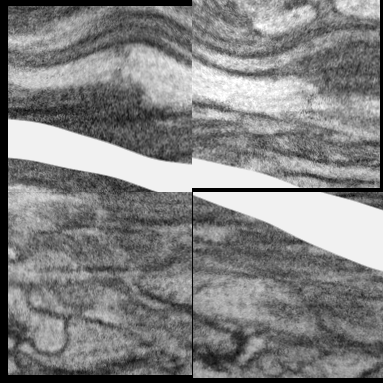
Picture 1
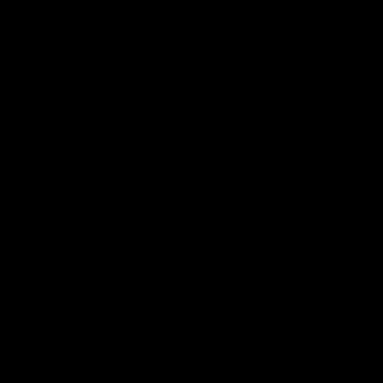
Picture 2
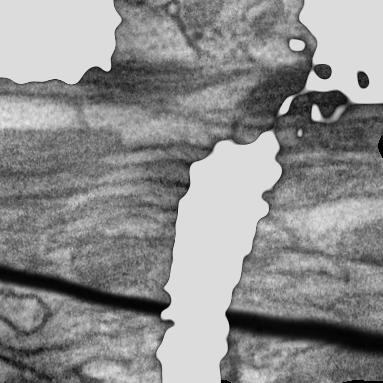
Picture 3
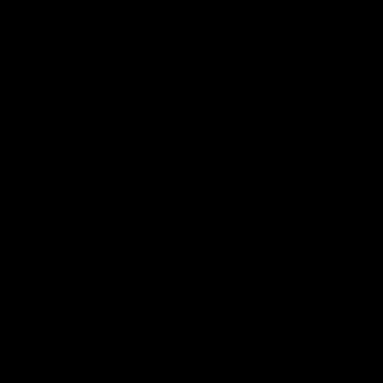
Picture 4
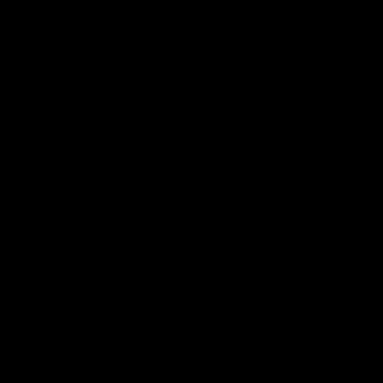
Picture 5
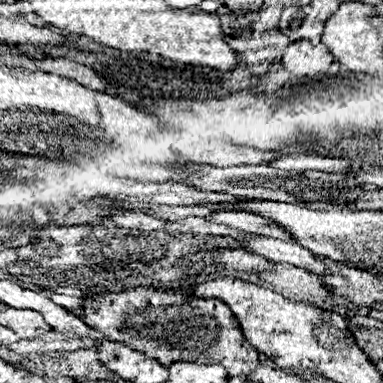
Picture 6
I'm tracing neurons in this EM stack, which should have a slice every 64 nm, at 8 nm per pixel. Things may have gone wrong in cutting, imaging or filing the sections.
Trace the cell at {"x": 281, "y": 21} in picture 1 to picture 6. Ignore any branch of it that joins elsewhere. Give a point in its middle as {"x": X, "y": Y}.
{"x": 301, "y": 58}

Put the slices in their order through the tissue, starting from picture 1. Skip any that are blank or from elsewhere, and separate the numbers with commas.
1, 3, 6

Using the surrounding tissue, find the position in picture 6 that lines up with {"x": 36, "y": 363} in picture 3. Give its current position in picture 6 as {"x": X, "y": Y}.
{"x": 36, "y": 368}

